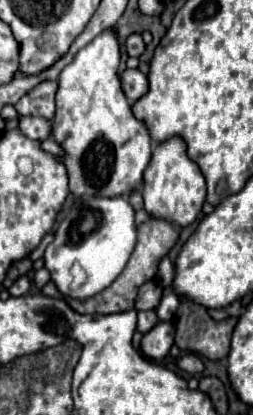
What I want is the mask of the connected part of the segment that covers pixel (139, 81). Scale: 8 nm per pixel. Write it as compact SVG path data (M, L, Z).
M126 70L122 72L122 88L128 102L134 104L148 92L148 78L140 70Z

